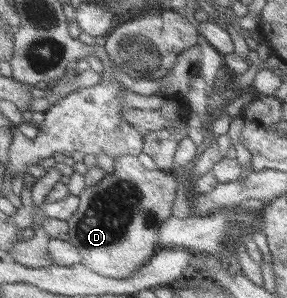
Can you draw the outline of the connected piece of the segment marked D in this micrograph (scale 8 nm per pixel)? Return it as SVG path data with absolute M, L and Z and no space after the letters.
M126 155L114 159L114 171L98 184L84 188L78 210L67 220L68 242L78 249L80 263L94 273L104 277L126 278L132 276L154 255L157 249L157 232L167 217L171 216L171 207L178 189L177 179L171 172L145 169L137 157Z

